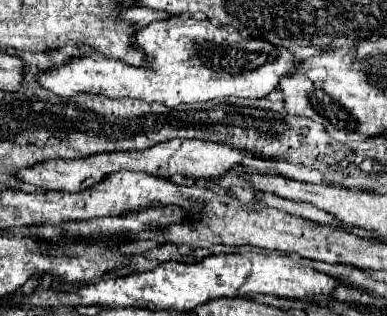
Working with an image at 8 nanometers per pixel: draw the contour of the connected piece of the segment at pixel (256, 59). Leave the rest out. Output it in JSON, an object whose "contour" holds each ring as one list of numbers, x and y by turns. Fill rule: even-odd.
{"contour":[[172,16,138,28,134,42,144,50,142,66,130,66,94,52,84,58,70,58,58,68,38,72,38,82,44,90,62,98,90,92,112,98,160,102,174,108,184,102,204,102,226,96,264,98,278,88,280,76,288,74,290,68,298,64,286,48,272,46,264,40,244,40,240,32,216,26,210,20]]}

